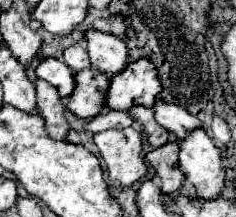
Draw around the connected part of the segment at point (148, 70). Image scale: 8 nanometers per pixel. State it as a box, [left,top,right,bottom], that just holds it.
[105,59,161,111]

